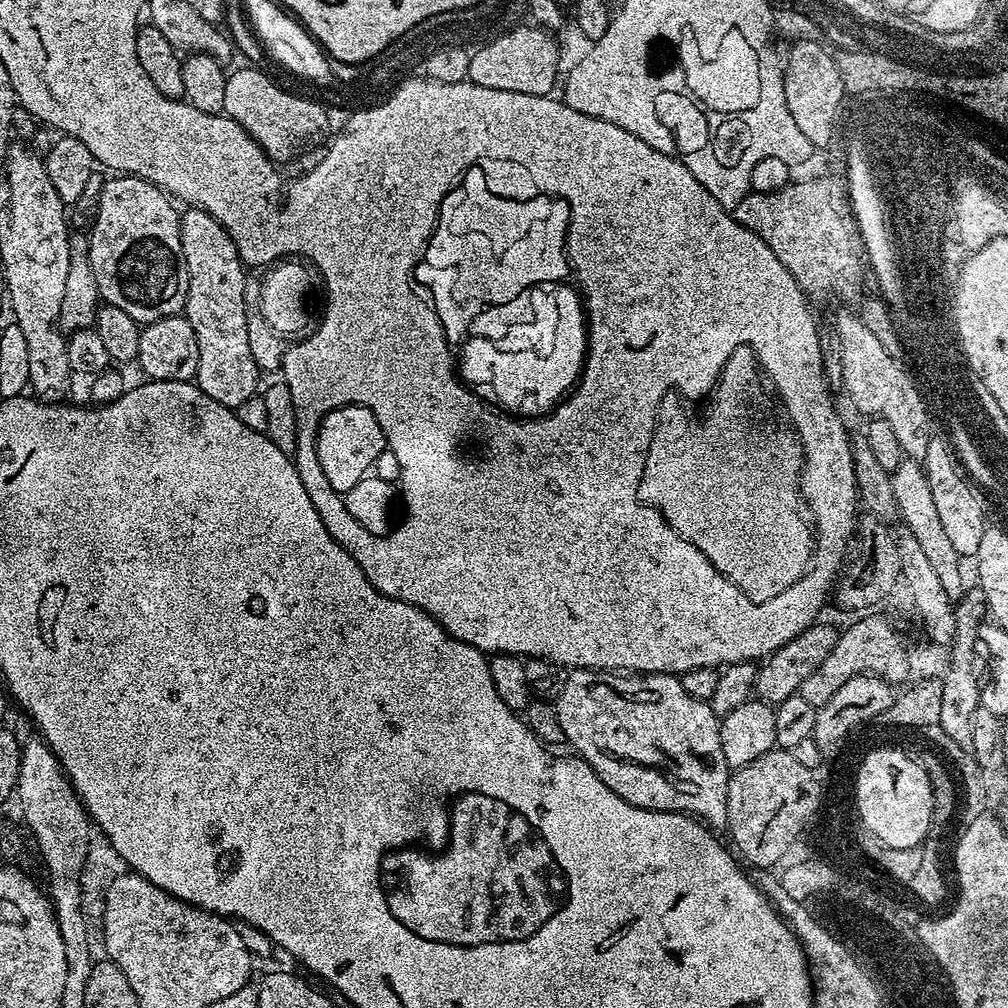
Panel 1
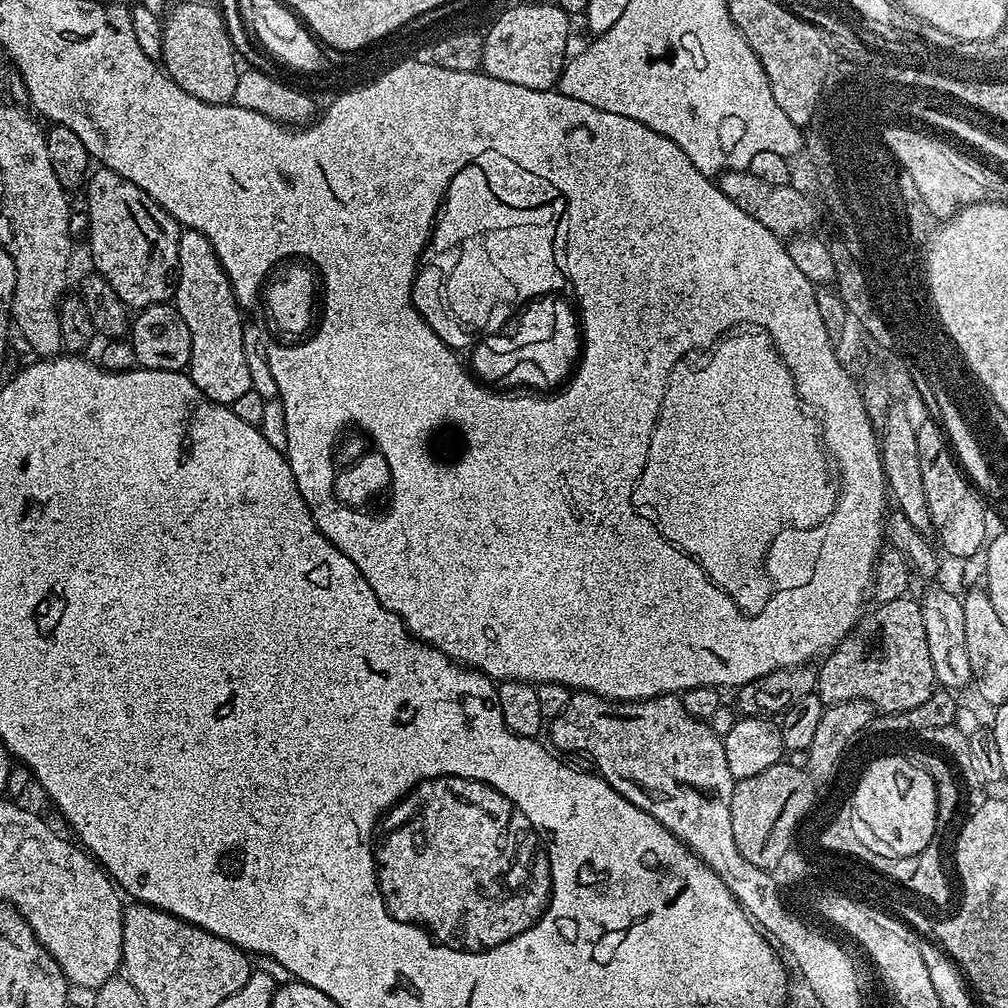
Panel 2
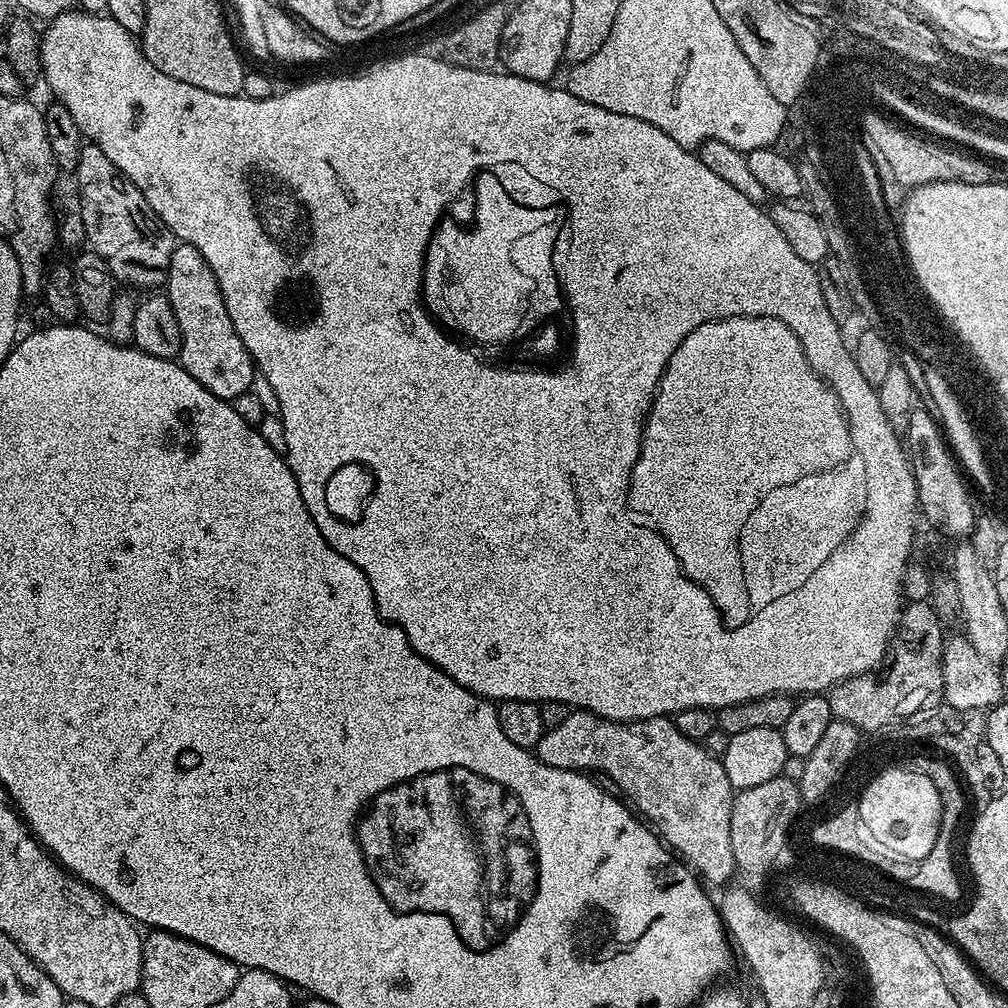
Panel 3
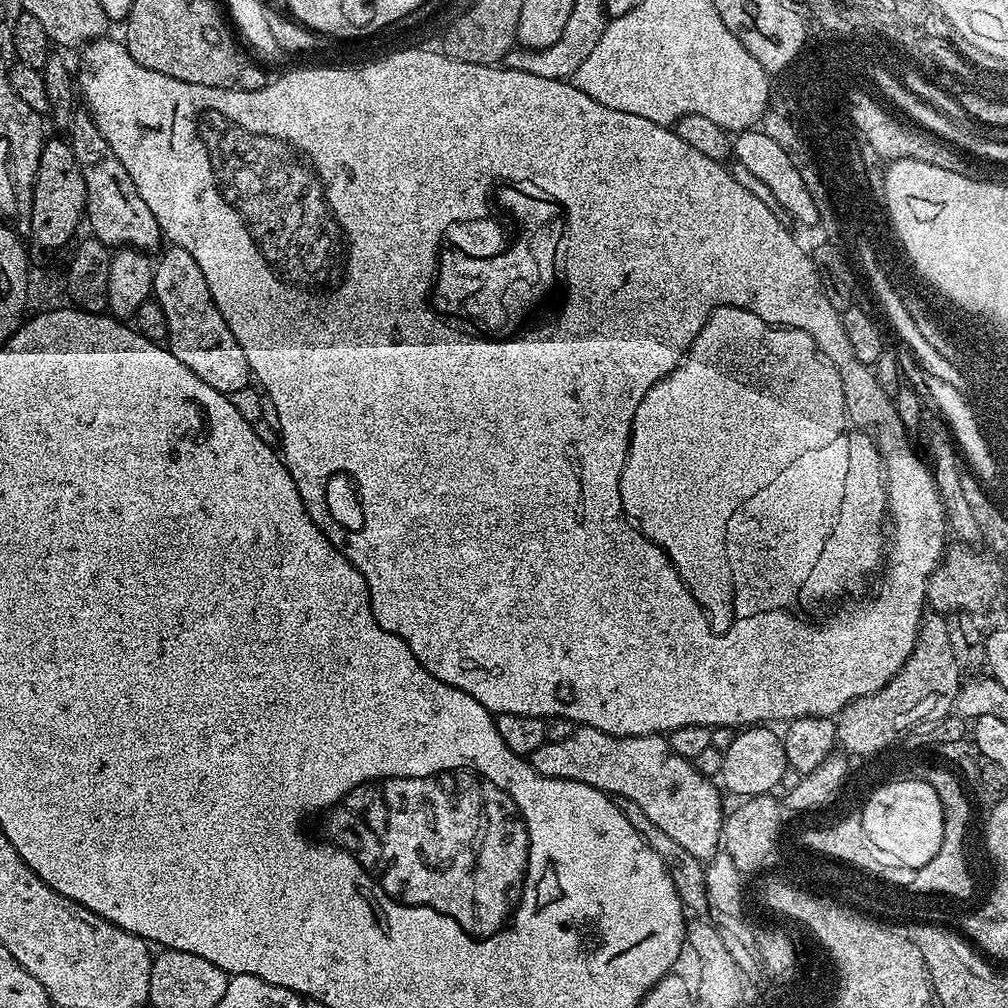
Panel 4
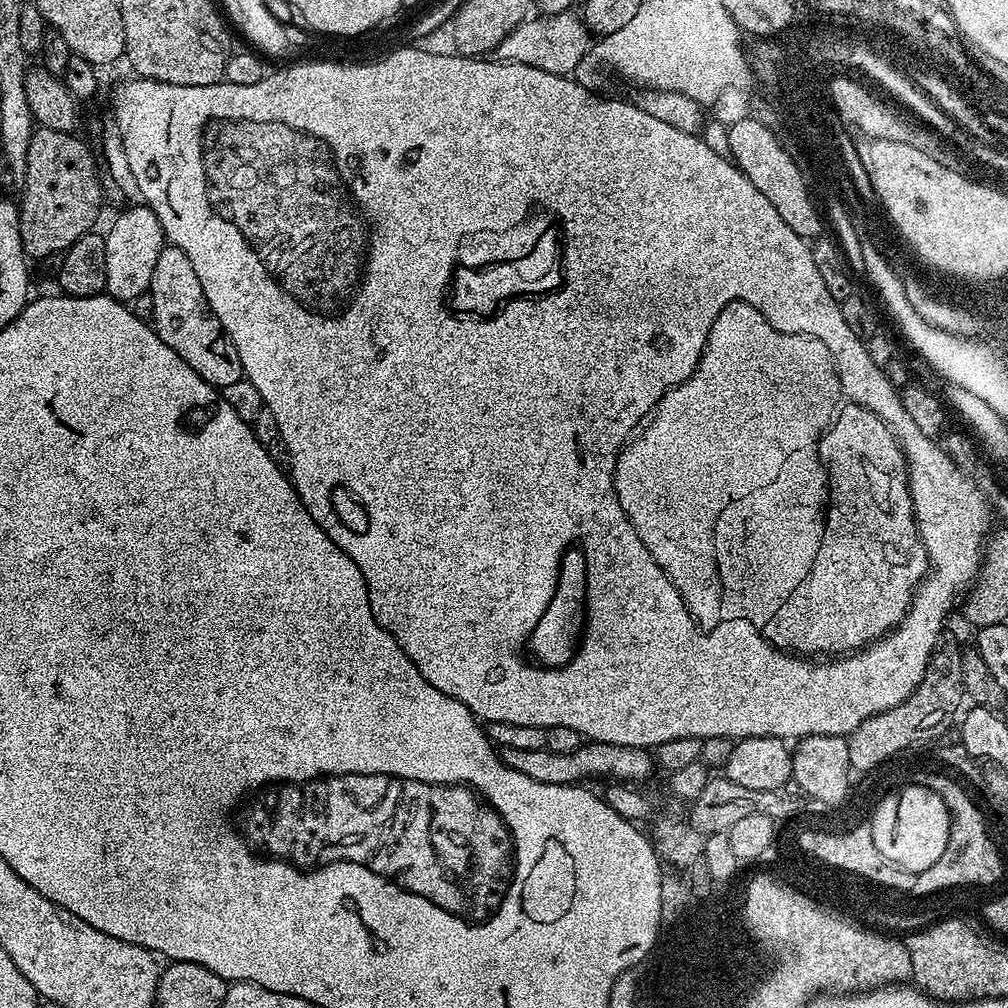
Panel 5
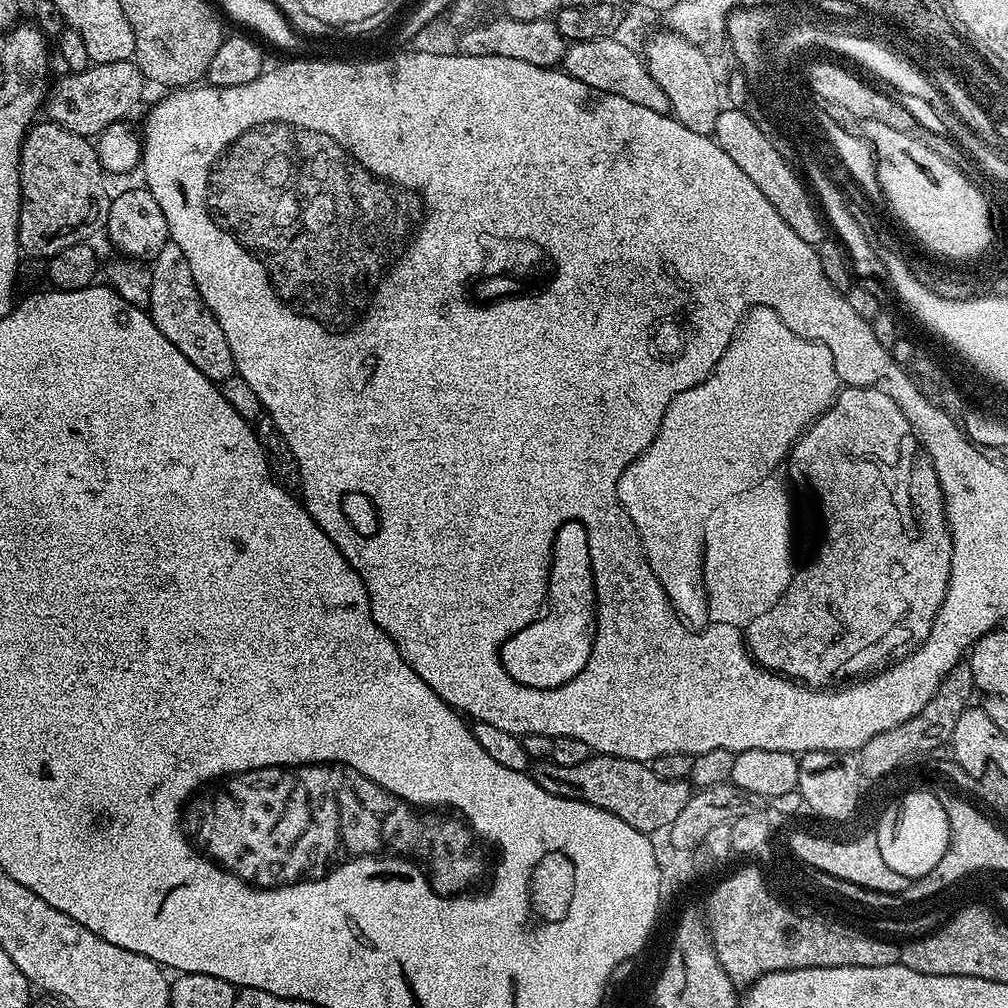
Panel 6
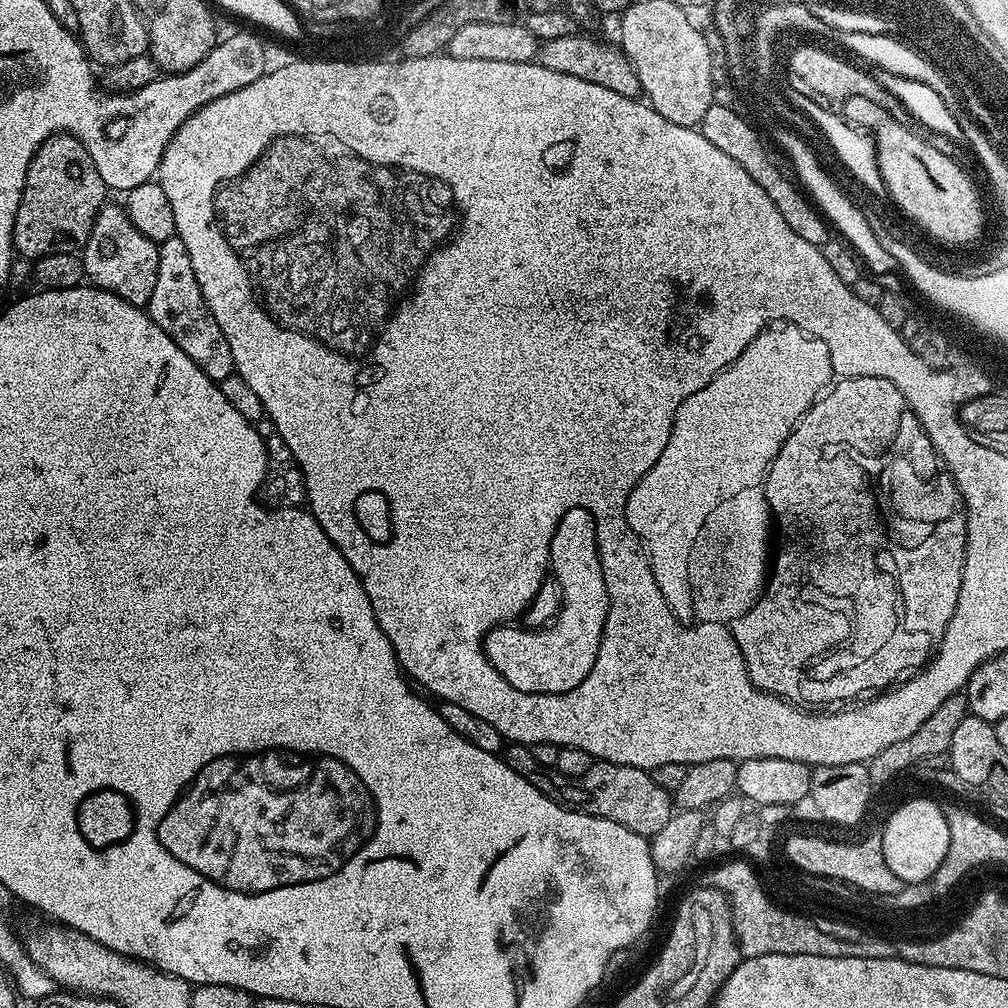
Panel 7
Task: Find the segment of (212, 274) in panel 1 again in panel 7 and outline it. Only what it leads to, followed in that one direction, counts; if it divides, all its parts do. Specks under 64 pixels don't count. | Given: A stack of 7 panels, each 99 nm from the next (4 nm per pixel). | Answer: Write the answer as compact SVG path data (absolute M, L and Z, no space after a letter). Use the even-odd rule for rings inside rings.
M178 235L159 241L158 278L154 282L154 294L150 294L150 302L146 306L148 318L156 327L166 330L170 338L212 380L233 375L234 354L230 354L230 345L226 342L226 334L222 334L222 326L214 322L206 302L202 298L202 290L198 286L198 278L194 278L194 266L190 266L190 253Z

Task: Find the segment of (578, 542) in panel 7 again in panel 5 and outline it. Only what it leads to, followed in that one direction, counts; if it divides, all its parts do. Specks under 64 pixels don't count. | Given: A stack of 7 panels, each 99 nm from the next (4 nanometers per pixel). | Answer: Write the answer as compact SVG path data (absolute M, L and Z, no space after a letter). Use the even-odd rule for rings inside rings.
M579 550L565 552L560 563L560 581L556 584L554 598L550 606L546 606L546 614L538 622L538 626L532 631L530 649L531 659L537 665L546 668L561 668L572 660L572 655L582 643L584 631L584 618L586 615L586 601L588 599L588 571L586 570L586 558Z

